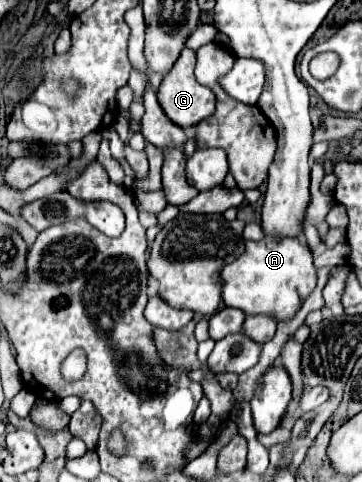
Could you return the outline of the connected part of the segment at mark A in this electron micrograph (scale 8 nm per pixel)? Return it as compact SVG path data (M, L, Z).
M264 237L260 241L248 241L246 251L230 265L220 271L222 281L222 301L226 307L234 307L244 311L246 315L272 315L276 321L290 321L294 313L300 309L302 301L316 287L316 267L312 253L306 241L300 239L274 239Z

